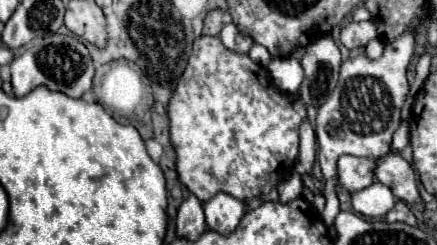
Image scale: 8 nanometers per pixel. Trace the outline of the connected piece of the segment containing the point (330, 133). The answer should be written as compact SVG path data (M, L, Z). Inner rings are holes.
M404 32L398 40L388 42L384 54L378 60L368 60L364 54L342 62L340 80L326 100L318 108L316 116L316 142L318 142L318 162L322 174L326 178L324 198L326 208L322 212L322 220L326 226L332 226L336 214L340 212L338 196L334 192L334 174L336 174L336 160L342 154L350 156L384 156L390 150L392 134L400 128L400 108L408 94L408 80L406 68L410 64L414 52L414 34Z

